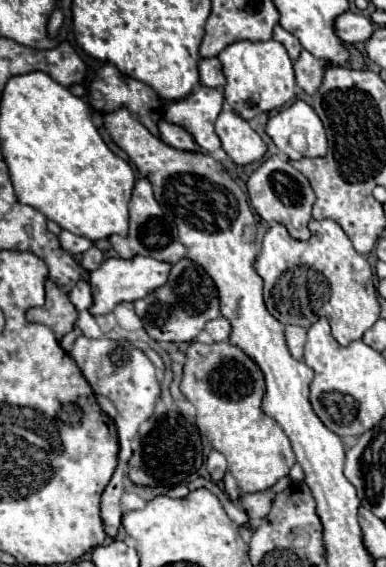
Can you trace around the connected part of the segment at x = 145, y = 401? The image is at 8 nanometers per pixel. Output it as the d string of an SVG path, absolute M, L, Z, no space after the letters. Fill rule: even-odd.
M81 335L71 353L69 353L75 363L79 365L83 377L89 381L91 389L97 395L105 395L111 399L111 403L117 409L115 425L117 425L117 435L119 435L119 465L113 473L113 479L109 481L107 489L103 491L101 497L101 517L105 523L107 535L113 539L119 525L121 525L121 495L123 495L123 475L127 471L127 461L131 457L131 439L137 433L139 425L147 421L153 415L155 401L159 399L159 381L155 377L155 367L149 361L149 357L137 349L129 341L113 341L113 339L91 339Z

